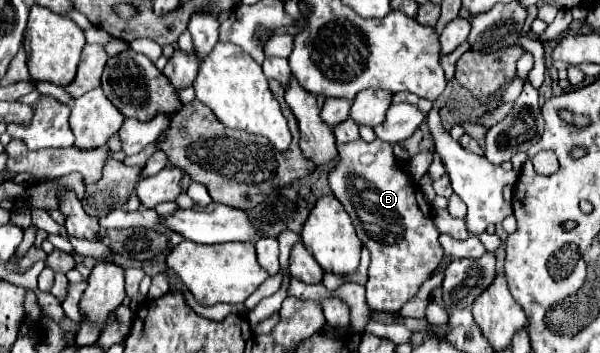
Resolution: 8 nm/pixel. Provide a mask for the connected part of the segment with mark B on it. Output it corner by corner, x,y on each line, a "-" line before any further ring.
381,139
373,143
353,141
337,145
339,157
329,173
329,185
335,197
349,213
357,237
371,253
367,305
373,311
397,313
411,301
419,287
431,277
443,257
439,231
433,225
433,211
429,205
417,201
417,187
405,169
395,167
393,147

